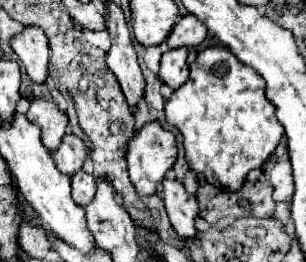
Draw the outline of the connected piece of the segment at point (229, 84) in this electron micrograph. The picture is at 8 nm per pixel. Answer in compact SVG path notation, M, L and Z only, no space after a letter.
M227 47L203 49L195 63L191 63L191 79L187 49L171 49L161 57L159 79L177 89L165 103L165 117L183 135L189 167L203 175L207 183L237 191L247 173L261 167L273 155L283 137L283 125L275 117L275 107L265 97L265 81L255 69L233 57Z

